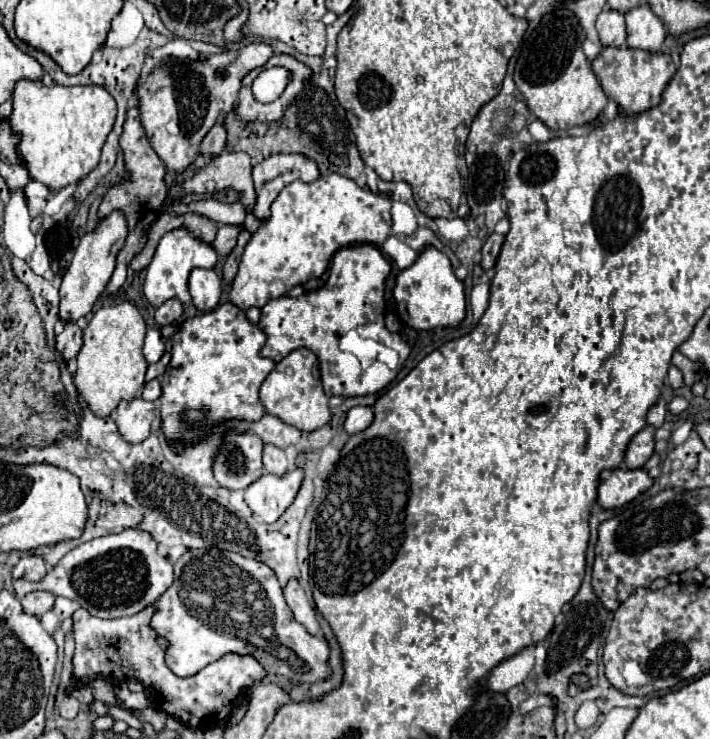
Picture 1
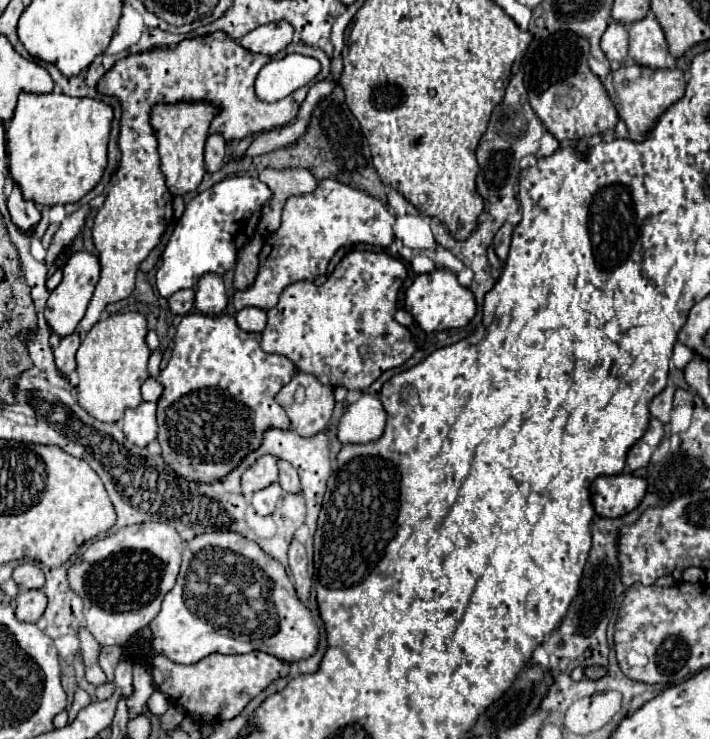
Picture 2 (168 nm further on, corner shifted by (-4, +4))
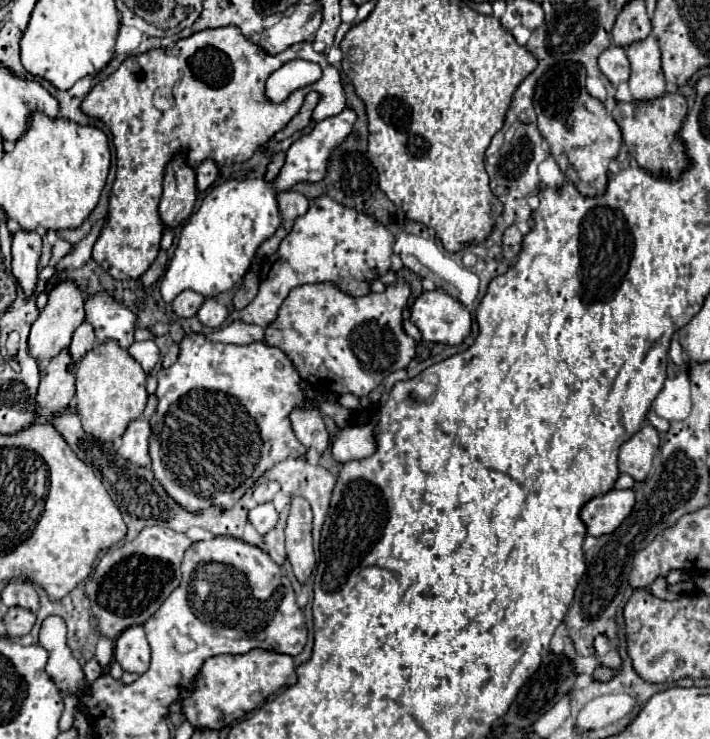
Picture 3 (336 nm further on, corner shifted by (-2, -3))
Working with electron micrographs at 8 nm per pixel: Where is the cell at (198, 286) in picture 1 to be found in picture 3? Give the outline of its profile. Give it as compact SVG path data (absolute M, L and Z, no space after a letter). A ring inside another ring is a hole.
M206 299L206 303L198 311L198 319L202 325L218 329L228 317L228 311L224 305L220 305L216 299Z

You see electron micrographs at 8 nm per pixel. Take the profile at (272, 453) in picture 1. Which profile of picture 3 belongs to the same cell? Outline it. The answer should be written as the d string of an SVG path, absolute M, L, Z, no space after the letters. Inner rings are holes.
M292 499L286 525L286 553L296 579L306 583L316 565L312 547L312 509L306 499Z

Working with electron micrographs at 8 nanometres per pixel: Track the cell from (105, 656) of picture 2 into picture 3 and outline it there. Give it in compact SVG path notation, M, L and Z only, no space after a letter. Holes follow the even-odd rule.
M100 635L100 641L98 641L98 645L96 645L96 659L100 661L102 667L110 665L110 661L112 661L112 653L114 653L114 645L112 645L112 641L110 641L108 637Z

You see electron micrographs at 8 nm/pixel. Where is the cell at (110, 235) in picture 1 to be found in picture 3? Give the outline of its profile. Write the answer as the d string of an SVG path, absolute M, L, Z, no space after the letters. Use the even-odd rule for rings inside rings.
M72 281L60 283L56 289L50 291L46 307L42 309L40 317L34 321L34 325L30 329L30 335L28 335L30 357L34 357L36 361L44 361L44 359L52 359L60 351L68 349L72 343L72 333L76 331L76 327L82 321L84 321L84 297L82 297L80 289Z

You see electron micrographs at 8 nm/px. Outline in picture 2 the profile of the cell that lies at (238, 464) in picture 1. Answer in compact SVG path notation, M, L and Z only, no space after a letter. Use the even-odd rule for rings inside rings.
M266 454L260 456L244 474L242 474L242 492L244 494L252 494L260 488L266 488L268 484L278 480L278 466L276 466L276 458Z

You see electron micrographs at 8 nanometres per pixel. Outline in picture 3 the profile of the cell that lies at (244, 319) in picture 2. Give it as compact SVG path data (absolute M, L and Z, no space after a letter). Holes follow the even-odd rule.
M234 321L224 329L218 331L210 331L204 337L208 337L210 341L222 341L222 343L234 343L234 345L248 345L248 343L256 343L256 341L264 341L264 329L252 323L242 323L242 321Z

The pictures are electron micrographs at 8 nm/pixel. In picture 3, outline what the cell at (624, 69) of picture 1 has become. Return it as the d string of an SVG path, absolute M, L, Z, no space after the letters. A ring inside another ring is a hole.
M666 93L662 99L654 99L654 103L616 103L616 109L612 111L612 117L624 135L630 157L634 157L634 161L650 175L662 173L666 179L678 179L682 171L690 167L686 147L680 139L680 127L686 115L688 103L680 93Z

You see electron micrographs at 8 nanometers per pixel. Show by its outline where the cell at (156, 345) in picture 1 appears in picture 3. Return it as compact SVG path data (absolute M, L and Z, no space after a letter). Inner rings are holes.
M150 339L150 341L142 341L142 343L132 343L128 347L128 353L142 365L142 369L146 373L150 373L154 369L154 365L158 363L160 359L160 351L156 347L156 343Z

